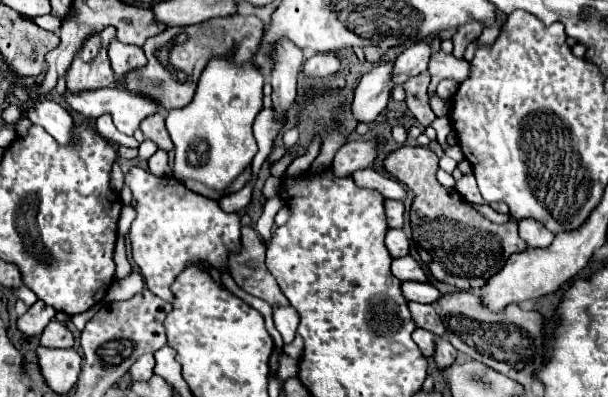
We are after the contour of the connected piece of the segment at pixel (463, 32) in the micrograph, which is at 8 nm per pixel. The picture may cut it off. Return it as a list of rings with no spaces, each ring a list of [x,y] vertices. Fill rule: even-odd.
[[[468,23],[468,27],[460,27],[460,31],[456,31],[454,37],[452,37],[452,41],[454,41],[454,51],[452,51],[452,55],[454,55],[456,59],[464,59],[466,47],[482,33],[482,29],[484,29],[484,27],[480,27],[480,23]]]

